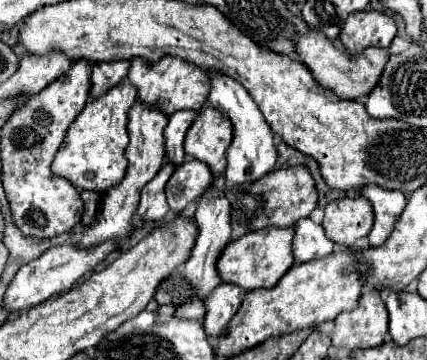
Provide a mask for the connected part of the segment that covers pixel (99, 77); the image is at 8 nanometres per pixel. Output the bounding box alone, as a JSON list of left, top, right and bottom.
[90,61,130,97]

